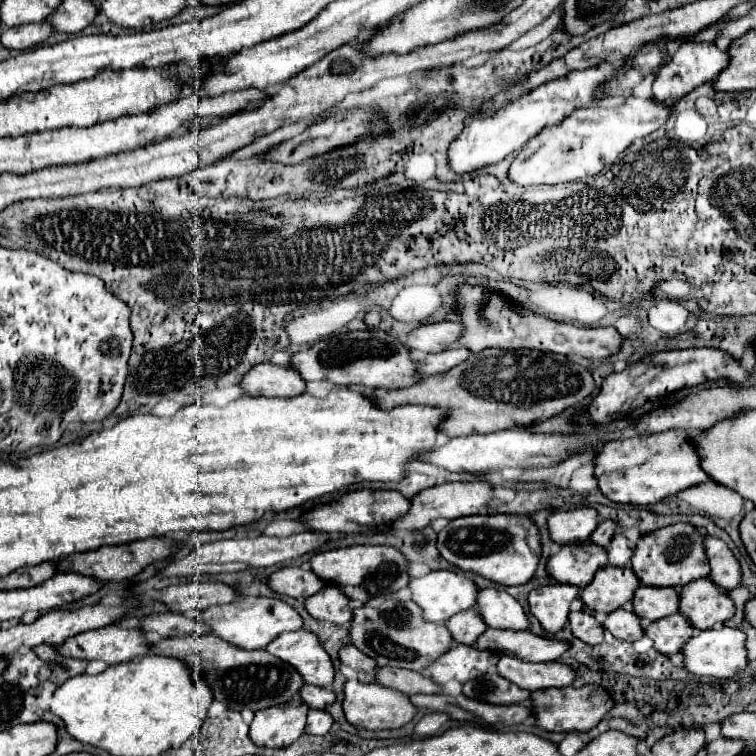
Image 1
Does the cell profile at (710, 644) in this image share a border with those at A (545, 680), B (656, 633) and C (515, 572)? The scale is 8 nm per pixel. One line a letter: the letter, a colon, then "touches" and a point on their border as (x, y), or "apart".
A: apart
B: touches (688, 640)
C: apart

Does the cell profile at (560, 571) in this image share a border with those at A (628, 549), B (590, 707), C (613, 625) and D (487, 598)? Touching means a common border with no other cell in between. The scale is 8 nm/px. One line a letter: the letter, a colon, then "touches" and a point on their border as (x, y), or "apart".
A: touches (607, 555)
B: apart
C: apart
D: apart

